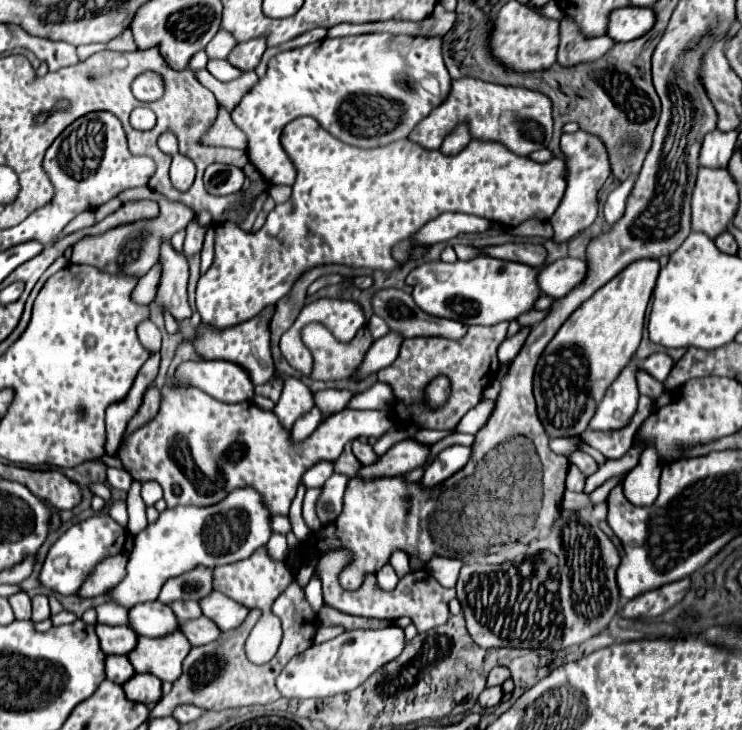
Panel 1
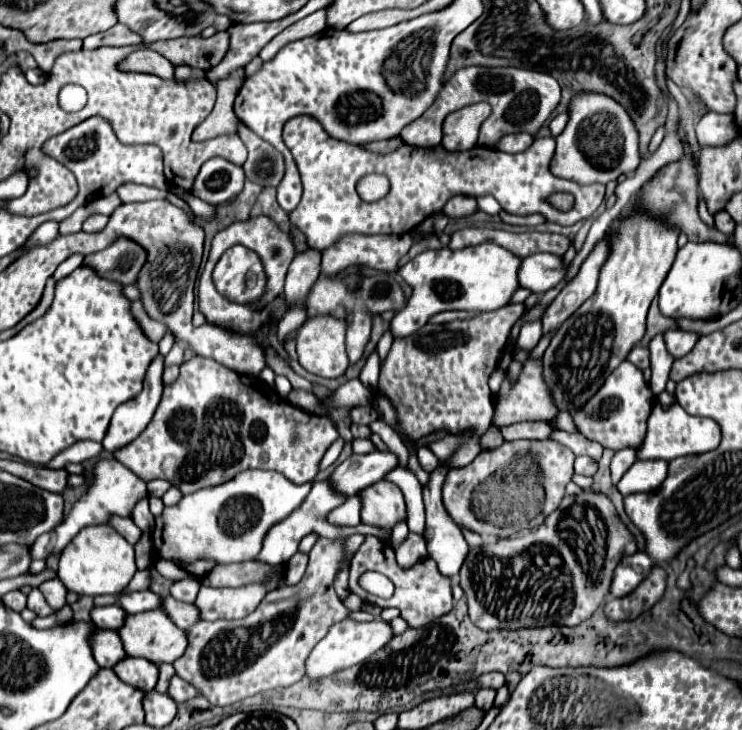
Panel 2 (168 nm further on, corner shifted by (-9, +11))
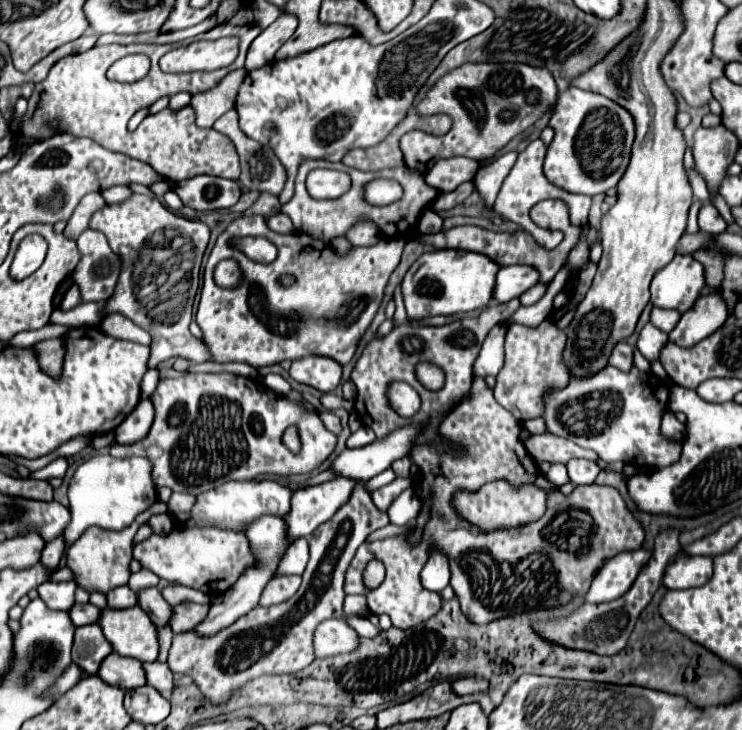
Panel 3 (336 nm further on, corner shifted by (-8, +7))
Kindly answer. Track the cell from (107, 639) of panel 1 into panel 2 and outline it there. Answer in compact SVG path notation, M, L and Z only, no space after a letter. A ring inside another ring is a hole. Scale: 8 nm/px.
M111 605L111 607L93 607L91 611L91 621L99 627L99 629L119 629L119 625L123 625L125 621L125 613L119 605Z

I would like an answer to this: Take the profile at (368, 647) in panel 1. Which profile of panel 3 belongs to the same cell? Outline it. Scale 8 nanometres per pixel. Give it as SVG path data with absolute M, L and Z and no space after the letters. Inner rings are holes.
M342 619L322 621L314 631L314 653L316 657L330 657L358 647L358 635Z

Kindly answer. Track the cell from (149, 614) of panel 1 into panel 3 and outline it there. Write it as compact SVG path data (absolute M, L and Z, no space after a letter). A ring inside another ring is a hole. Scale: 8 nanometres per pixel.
M122 585L122 587L106 593L106 601L108 601L108 607L112 607L112 609L126 609L126 607L136 605L138 597L128 585Z

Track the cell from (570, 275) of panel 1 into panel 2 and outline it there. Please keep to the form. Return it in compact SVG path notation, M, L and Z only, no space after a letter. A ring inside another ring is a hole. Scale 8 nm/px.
M535 253L523 259L519 269L519 285L541 295L557 287L569 271L569 265L563 263L563 257L551 253Z

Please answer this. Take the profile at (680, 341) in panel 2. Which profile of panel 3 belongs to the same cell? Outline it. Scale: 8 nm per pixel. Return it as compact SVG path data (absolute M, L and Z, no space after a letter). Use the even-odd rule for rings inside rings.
M718 295L700 297L690 313L682 313L678 325L670 331L670 341L680 347L692 347L722 327L726 319L726 305Z

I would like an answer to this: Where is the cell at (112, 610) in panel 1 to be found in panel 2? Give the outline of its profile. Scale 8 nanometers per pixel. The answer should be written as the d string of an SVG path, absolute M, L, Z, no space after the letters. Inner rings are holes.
M137 571L135 577L129 581L129 585L125 587L125 593L141 591L141 589L147 589L147 587L149 587L149 571Z

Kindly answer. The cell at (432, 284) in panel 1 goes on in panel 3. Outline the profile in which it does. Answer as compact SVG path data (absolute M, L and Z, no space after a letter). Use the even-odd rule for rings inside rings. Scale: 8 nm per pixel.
M442 249L424 253L414 261L402 281L402 297L406 305L408 319L422 319L434 315L454 315L474 311L478 307L486 307L492 299L494 277L498 273L498 265L486 255L458 251L458 249Z

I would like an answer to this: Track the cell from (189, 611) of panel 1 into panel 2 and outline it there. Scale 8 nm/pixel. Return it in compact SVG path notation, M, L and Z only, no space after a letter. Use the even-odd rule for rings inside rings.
M181 579L171 585L171 595L185 603L193 603L197 593L199 593L199 581L195 579Z

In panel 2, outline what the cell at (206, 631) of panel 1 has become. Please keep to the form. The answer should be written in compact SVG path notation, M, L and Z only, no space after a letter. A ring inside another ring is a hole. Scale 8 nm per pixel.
M165 597L165 599L163 599L163 609L165 609L165 613L175 621L175 625L177 625L179 629L183 629L183 631L191 629L191 625L195 625L195 623L201 621L199 609L195 609L195 605L175 601L173 597Z

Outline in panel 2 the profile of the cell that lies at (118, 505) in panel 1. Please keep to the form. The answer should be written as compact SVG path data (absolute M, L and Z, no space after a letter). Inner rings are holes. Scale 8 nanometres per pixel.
M115 459L99 461L95 467L95 481L89 487L89 491L75 503L69 517L61 525L57 525L55 531L49 531L49 533L43 533L41 537L37 537L37 541L31 545L31 559L47 559L53 553L61 553L83 527L101 525L111 515L123 515L123 517L131 515L135 503L145 495L147 495L145 481L141 481L131 469L127 469L125 465L121 465Z

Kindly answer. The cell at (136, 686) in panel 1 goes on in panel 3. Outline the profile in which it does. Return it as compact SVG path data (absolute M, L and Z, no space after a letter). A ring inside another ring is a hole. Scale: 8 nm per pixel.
M110 653L98 669L98 675L108 685L120 687L120 689L134 689L146 685L146 675L142 671L142 663L138 659L120 657L118 653Z

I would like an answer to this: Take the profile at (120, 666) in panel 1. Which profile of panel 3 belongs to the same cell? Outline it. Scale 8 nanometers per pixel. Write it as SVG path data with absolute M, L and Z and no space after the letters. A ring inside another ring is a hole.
M94 625L78 627L74 635L74 647L72 647L72 661L88 675L94 675L100 667L100 663L112 653L110 643L106 641L102 629Z

